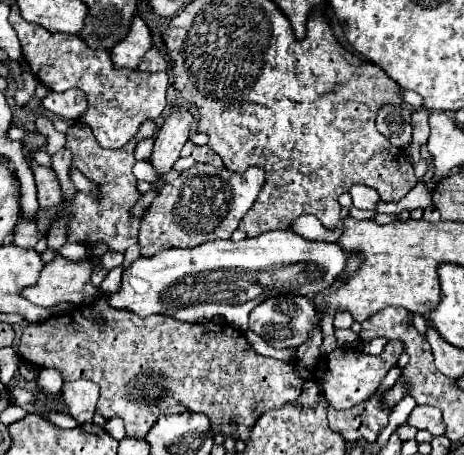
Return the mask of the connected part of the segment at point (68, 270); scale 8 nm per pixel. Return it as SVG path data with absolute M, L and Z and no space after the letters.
M57 254L49 264L43 266L37 284L23 288L21 296L27 298L31 304L43 308L51 308L61 302L89 304L99 298L97 288L91 288L89 276L91 264L87 260L69 262Z

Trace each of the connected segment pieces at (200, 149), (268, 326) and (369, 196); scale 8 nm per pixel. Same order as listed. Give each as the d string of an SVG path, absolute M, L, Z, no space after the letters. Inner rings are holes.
M197 146L191 156L195 158L195 162L203 162L203 164L211 164L215 168L223 168L221 158L217 158L209 146Z
M277 296L267 298L263 304L251 310L249 314L249 329L259 334L273 348L297 348L309 340L309 330L319 324L315 304L305 296Z
M351 186L349 194L353 198L355 207L362 210L375 210L379 203L377 192L373 188L367 188L367 186Z

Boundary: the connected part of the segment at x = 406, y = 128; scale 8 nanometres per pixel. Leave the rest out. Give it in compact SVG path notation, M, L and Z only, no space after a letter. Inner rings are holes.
M383 104L377 112L377 130L397 148L411 144L411 110L407 106Z

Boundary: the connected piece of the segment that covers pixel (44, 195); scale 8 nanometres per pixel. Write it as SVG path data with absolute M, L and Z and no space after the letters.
M33 166L35 184L37 184L37 200L41 208L51 208L61 202L61 186L59 178L53 172L53 168L45 166Z

